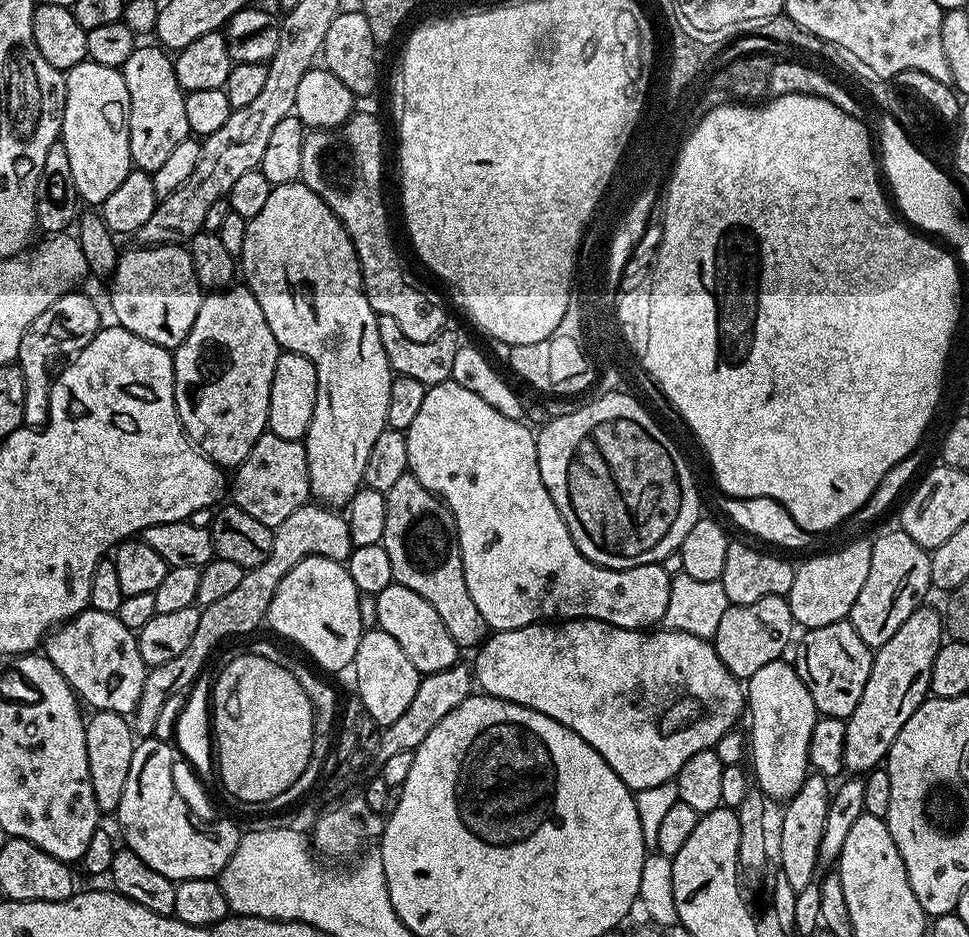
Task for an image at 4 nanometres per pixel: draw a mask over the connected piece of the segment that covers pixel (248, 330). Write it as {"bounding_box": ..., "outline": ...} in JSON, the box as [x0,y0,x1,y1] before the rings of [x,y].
{"bounding_box":[172,286,281,470],"outline":[[[229,286],[223,290],[212,290],[200,301],[198,318],[190,326],[190,334],[175,349],[172,369],[174,370],[174,398],[176,413],[188,439],[210,457],[218,466],[228,470],[242,463],[246,454],[258,442],[258,438],[268,426],[268,407],[270,406],[270,382],[274,378],[274,366],[281,354],[280,343],[274,338],[274,330],[258,306],[247,286]]]}

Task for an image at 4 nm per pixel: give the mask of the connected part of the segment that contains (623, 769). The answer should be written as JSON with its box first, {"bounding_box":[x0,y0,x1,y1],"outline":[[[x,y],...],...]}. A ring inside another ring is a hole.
{"bounding_box":[474,620,746,793],"outline":[[[566,620],[563,622],[541,622],[522,626],[518,630],[506,630],[505,632],[492,632],[480,645],[475,653],[476,664],[474,663],[474,680],[477,685],[480,684],[485,693],[489,696],[496,696],[499,700],[509,700],[515,704],[521,704],[527,708],[538,710],[574,730],[622,778],[622,782],[627,788],[632,789],[633,793],[646,790],[650,786],[662,786],[662,782],[667,780],[675,781],[677,774],[698,754],[707,748],[715,749],[718,738],[722,734],[733,731],[737,727],[736,719],[743,713],[746,708],[746,692],[742,687],[741,681],[737,680],[730,670],[718,658],[715,643],[698,638],[694,634],[685,632],[673,632],[671,630],[637,630],[634,628],[619,628],[613,624],[607,624],[601,620]]]}

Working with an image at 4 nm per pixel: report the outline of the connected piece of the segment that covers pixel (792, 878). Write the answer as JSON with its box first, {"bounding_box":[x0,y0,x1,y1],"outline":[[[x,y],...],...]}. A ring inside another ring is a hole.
{"bounding_box":[779,774,830,892],"outline":[[[809,774],[802,782],[799,790],[792,795],[792,799],[783,805],[784,817],[780,820],[780,869],[779,875],[794,886],[794,890],[801,892],[806,886],[814,882],[814,872],[818,869],[820,858],[820,843],[822,830],[826,826],[826,814],[830,799],[830,784],[819,774]]]}

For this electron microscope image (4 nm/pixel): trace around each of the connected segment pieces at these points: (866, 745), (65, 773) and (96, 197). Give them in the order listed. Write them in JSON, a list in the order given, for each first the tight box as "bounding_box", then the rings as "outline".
[{"bounding_box":[844,606,946,774],"outline":[[[921,606],[914,610],[914,614],[910,614],[910,618],[906,618],[906,622],[902,622],[902,626],[898,626],[894,638],[890,638],[890,642],[886,642],[882,647],[875,649],[872,658],[872,669],[870,670],[870,678],[866,678],[866,690],[862,690],[862,698],[858,698],[858,706],[854,706],[854,714],[850,714],[846,721],[846,746],[844,747],[844,767],[852,774],[867,774],[873,768],[879,768],[887,761],[888,751],[894,742],[894,738],[898,738],[898,730],[902,730],[902,726],[906,726],[906,722],[910,718],[910,714],[914,714],[914,710],[918,710],[918,706],[923,704],[930,696],[930,674],[934,670],[934,658],[938,654],[940,645],[946,636],[946,628],[942,623],[942,616],[935,612],[929,606]]]},{"bounding_box":[32,654,102,862],"outline":[[[32,654],[32,842],[46,854],[65,862],[83,861],[86,854],[86,846],[90,846],[90,838],[94,838],[94,830],[101,827],[102,813],[98,802],[94,802],[94,786],[90,786],[90,762],[86,758],[86,723],[85,713],[80,713],[82,709],[81,701],[78,699],[71,686],[66,682],[66,678],[43,654]]]},{"bounding_box":[59,59,134,206],"outline":[[[86,59],[78,66],[67,69],[66,79],[68,93],[66,106],[62,114],[59,143],[66,146],[66,154],[70,157],[70,171],[74,174],[76,195],[85,205],[99,206],[118,190],[126,174],[134,170],[130,158],[130,138],[128,137],[128,115],[130,114],[130,90],[126,90],[126,78],[123,71],[110,66],[102,66],[98,62]]]}]

